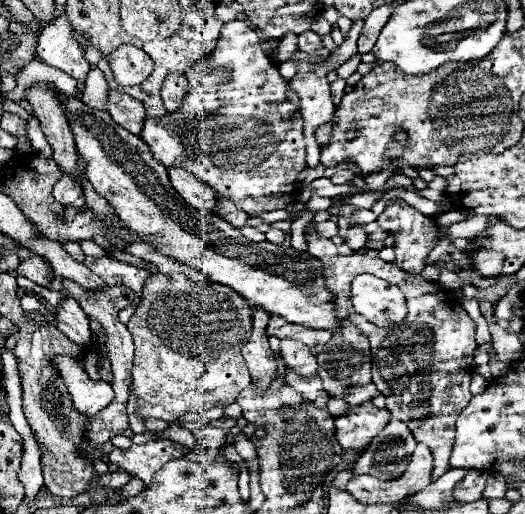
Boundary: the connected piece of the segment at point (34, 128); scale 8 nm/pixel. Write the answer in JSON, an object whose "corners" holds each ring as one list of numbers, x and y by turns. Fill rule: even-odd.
{"corners":[[30,112,28,116,30,116,30,118,28,118,28,122,26,122,26,132,28,132,28,138,30,138,32,146,34,146,34,152,38,152,38,154,42,154,42,156,50,156,52,150,48,148,48,142,46,142,46,138,44,138,42,130,40,130,40,122,36,120,34,112]]}

